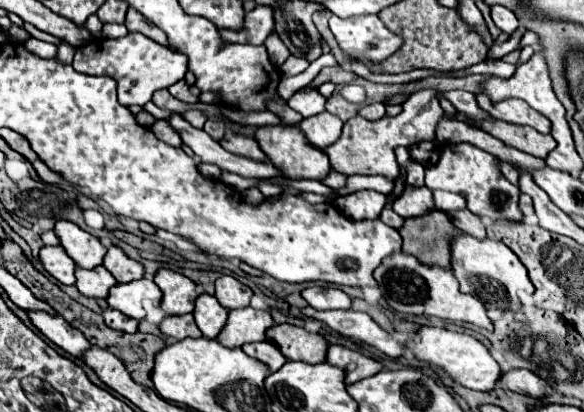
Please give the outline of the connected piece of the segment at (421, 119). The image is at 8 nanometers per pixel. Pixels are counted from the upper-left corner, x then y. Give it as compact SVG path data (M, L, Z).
M419 90L411 94L405 100L405 108L397 116L385 116L385 104L375 102L369 106L363 106L359 110L361 116L355 116L345 122L343 134L337 142L325 148L325 154L331 160L331 166L345 174L379 174L395 182L399 178L399 164L395 160L395 148L397 146L413 146L419 142L435 140L435 130L439 124L439 118L443 118L443 108L439 106L439 100L435 96L435 90Z

